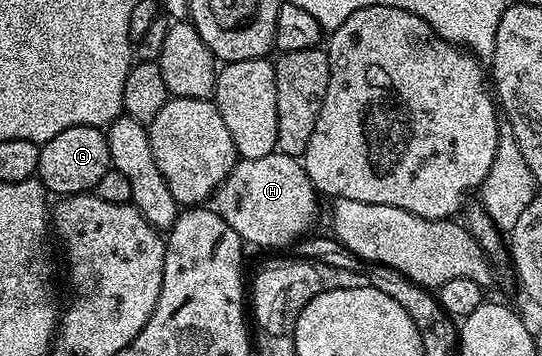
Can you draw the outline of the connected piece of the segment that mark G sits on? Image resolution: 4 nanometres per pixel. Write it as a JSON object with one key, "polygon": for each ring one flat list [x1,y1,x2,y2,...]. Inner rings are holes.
{"polygon":[[69,126,69,130,61,130,57,138,49,138,49,142,41,145,39,150,37,179,48,193,56,192,59,198,91,192,109,171,112,171,111,155,103,128]]}

